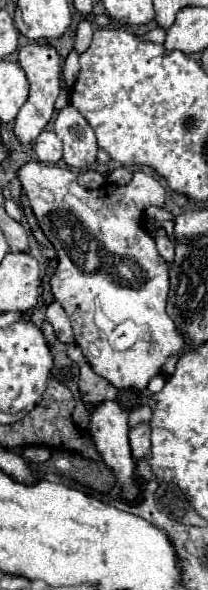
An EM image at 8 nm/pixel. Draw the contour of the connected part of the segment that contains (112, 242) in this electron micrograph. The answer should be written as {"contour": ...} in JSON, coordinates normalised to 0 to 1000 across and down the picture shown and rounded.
{"contour":[[[197,275],[120,278],[91,288],[91,302],[197,390],[274,424],[284,451],[245,468],[245,495],[264,512],[284,512],[332,532],[361,580],[399,593],[409,610],[457,634],[524,644],[563,661],[697,661],[716,644],[774,631],[784,614],[880,586],[832,542],[793,529],[813,495],[813,451],[784,437],[764,437],[745,407],[688,383],[697,353],[726,346],[793,346],[784,312],[726,292],[659,288],[639,292],[639,305],[591,319],[514,315],[486,322],[418,322],[380,315],[361,292]]]}

